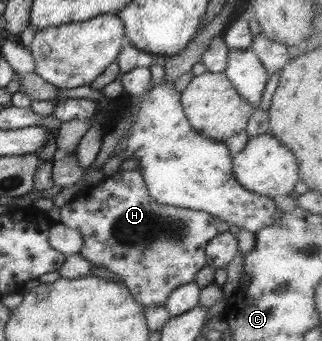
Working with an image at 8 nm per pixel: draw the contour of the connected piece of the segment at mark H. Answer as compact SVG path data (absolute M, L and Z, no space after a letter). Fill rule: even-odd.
M138 170L118 171L106 177L97 186L82 187L66 205L58 208L60 222L77 229L83 237L80 255L94 266L105 267L115 273L142 305L164 306L168 297L182 285L194 282L196 273L207 265L205 254L208 242L219 233L228 232L230 224L219 217L192 208L161 204L147 191L142 172Z

